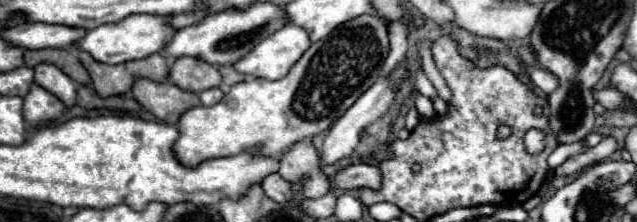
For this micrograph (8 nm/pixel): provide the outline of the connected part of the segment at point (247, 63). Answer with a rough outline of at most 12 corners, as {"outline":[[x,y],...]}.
{"outline":[[289,23],[233,67],[281,79],[311,47],[309,35]]}

